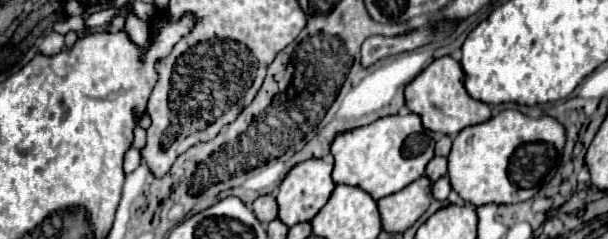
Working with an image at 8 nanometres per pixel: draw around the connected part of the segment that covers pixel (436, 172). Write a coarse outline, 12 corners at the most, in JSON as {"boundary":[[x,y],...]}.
{"boundary":[[433,157],[425,175],[435,183],[447,175],[447,159]]}

